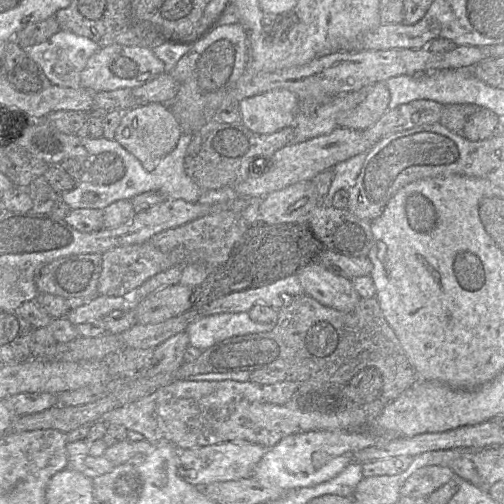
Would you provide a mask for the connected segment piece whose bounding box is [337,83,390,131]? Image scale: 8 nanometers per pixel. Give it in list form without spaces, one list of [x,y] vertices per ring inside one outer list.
[[[375,83],[366,99],[356,108],[338,115],[338,128],[366,130],[388,110],[390,93],[385,83]]]

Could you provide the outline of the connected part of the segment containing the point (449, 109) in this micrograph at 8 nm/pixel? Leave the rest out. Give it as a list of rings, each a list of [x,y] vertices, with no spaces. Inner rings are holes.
[[[473,104],[445,105],[440,123],[451,132],[474,142],[493,136],[502,127],[502,119],[497,114]]]

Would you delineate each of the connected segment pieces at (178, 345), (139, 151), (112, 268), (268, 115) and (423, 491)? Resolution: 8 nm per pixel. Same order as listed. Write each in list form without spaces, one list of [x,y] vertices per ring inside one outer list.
[[[185,331],[170,337],[153,349],[151,365],[139,371],[138,377],[153,377],[177,370],[184,363],[184,353],[188,346],[189,337]]]
[[[149,103],[122,113],[114,140],[142,162],[148,171],[152,171],[156,164],[176,147],[181,134],[179,123],[164,104]]]
[[[149,241],[110,249],[102,254],[99,295],[117,297],[141,286],[154,275],[172,267],[172,261]]]
[[[272,90],[238,103],[241,124],[257,134],[272,134],[293,127],[298,115],[298,97],[288,90]]]
[[[425,466],[412,473],[400,489],[400,496],[427,498],[454,477],[448,466]]]

